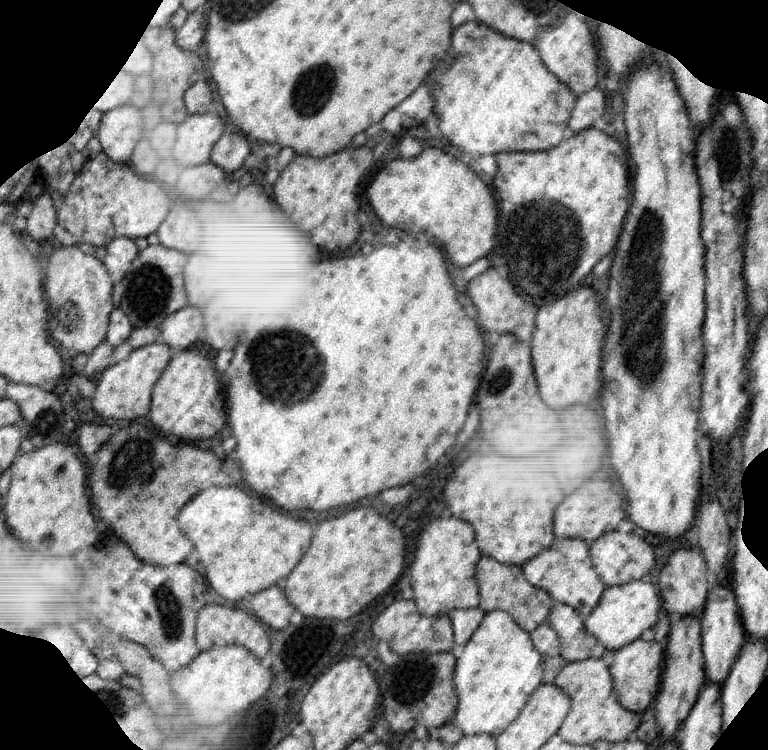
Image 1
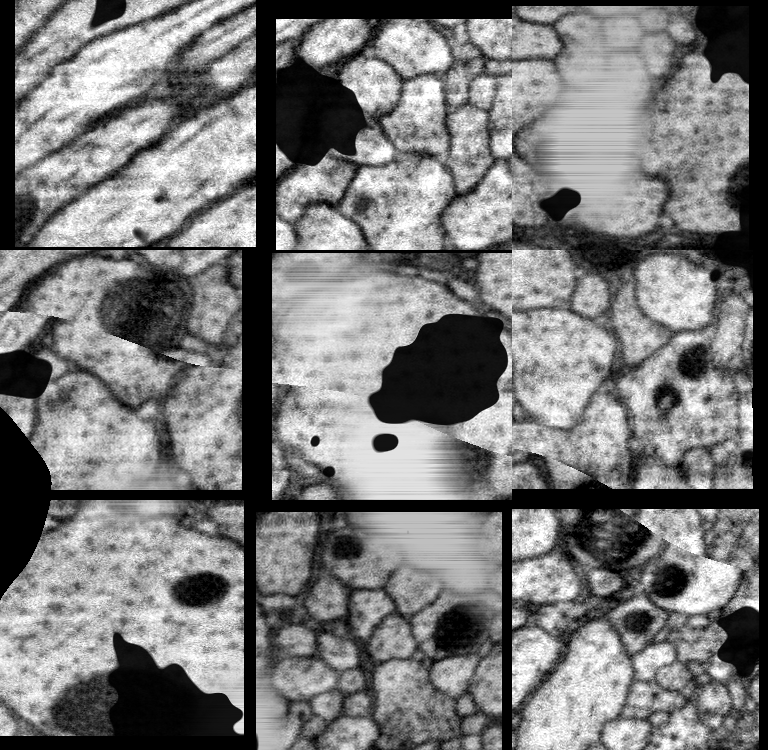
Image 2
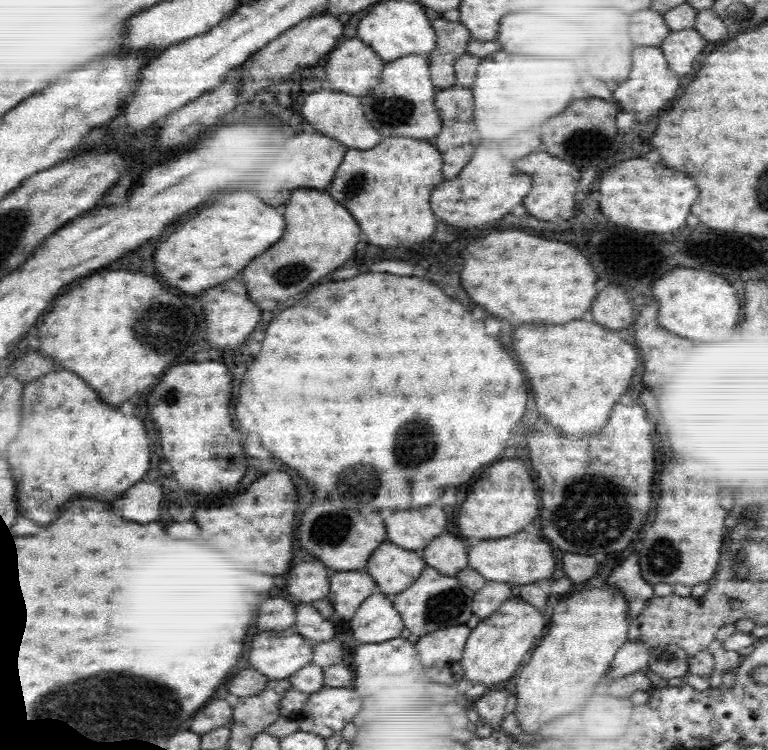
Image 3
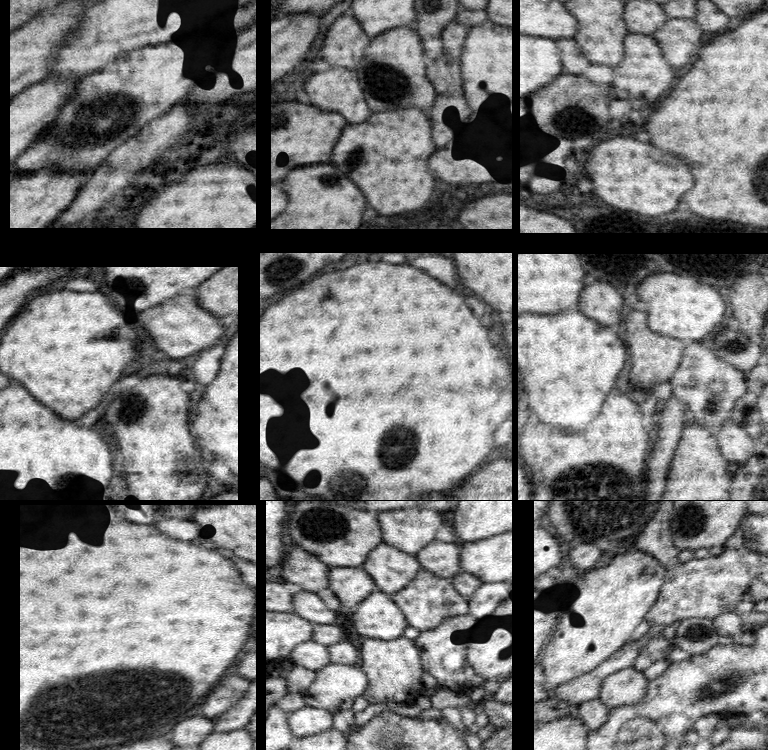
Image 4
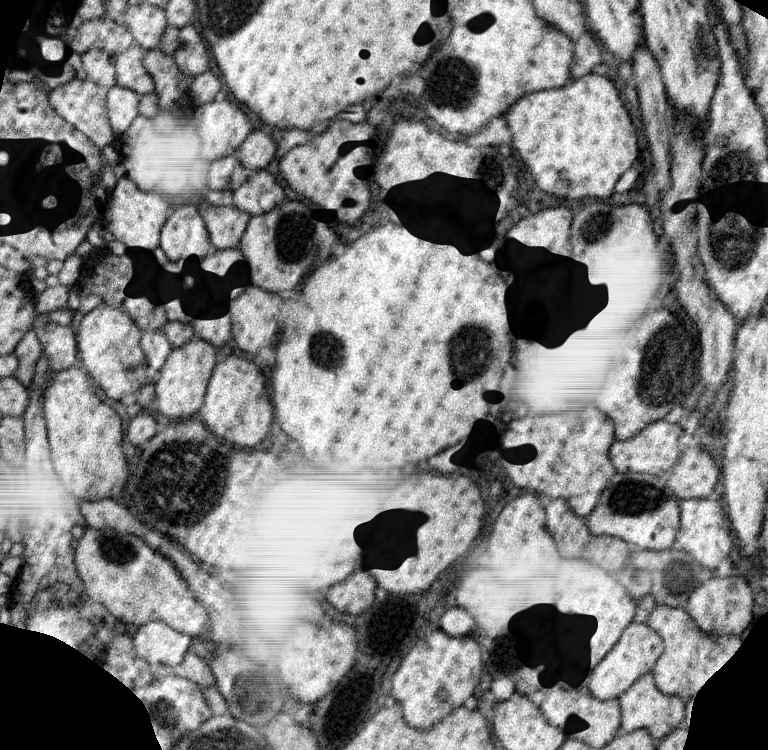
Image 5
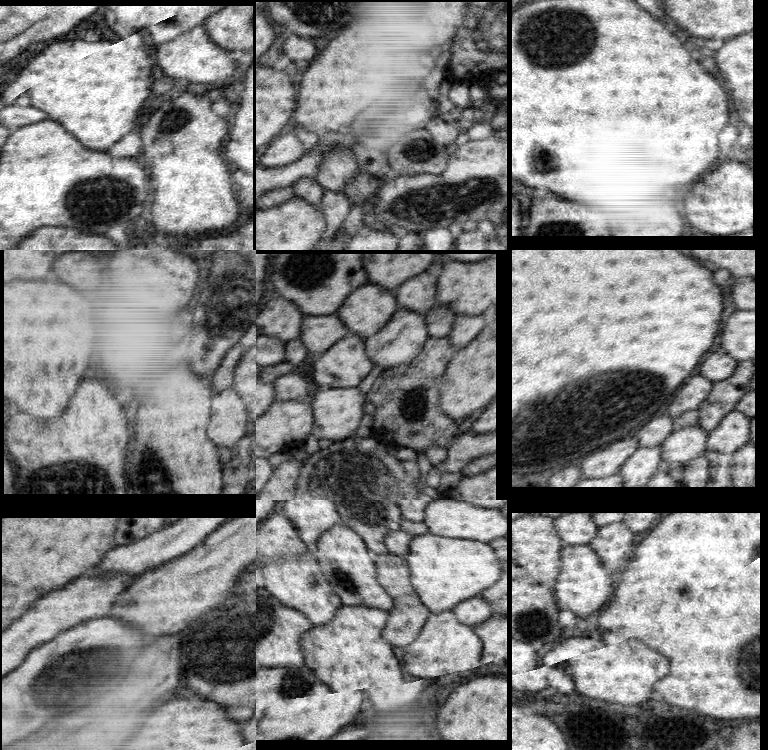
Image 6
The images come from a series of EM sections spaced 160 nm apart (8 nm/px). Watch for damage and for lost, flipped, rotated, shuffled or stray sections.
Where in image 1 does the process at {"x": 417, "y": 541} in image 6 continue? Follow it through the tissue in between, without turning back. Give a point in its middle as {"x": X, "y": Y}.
{"x": 498, "y": 670}

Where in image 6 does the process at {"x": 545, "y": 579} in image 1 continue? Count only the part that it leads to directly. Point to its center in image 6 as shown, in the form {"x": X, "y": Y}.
{"x": 345, "y": 560}

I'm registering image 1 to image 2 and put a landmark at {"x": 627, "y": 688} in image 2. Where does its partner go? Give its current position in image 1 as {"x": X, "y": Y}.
{"x": 5, "y": 378}

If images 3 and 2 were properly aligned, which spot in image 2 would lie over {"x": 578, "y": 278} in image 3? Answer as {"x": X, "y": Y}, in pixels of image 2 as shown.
{"x": 544, "y": 260}

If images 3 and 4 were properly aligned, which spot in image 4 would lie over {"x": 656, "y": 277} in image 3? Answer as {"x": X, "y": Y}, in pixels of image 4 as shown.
{"x": 655, "y": 284}

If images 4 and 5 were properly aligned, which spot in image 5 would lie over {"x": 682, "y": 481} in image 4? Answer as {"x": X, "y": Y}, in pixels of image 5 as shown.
{"x": 139, "y": 570}

